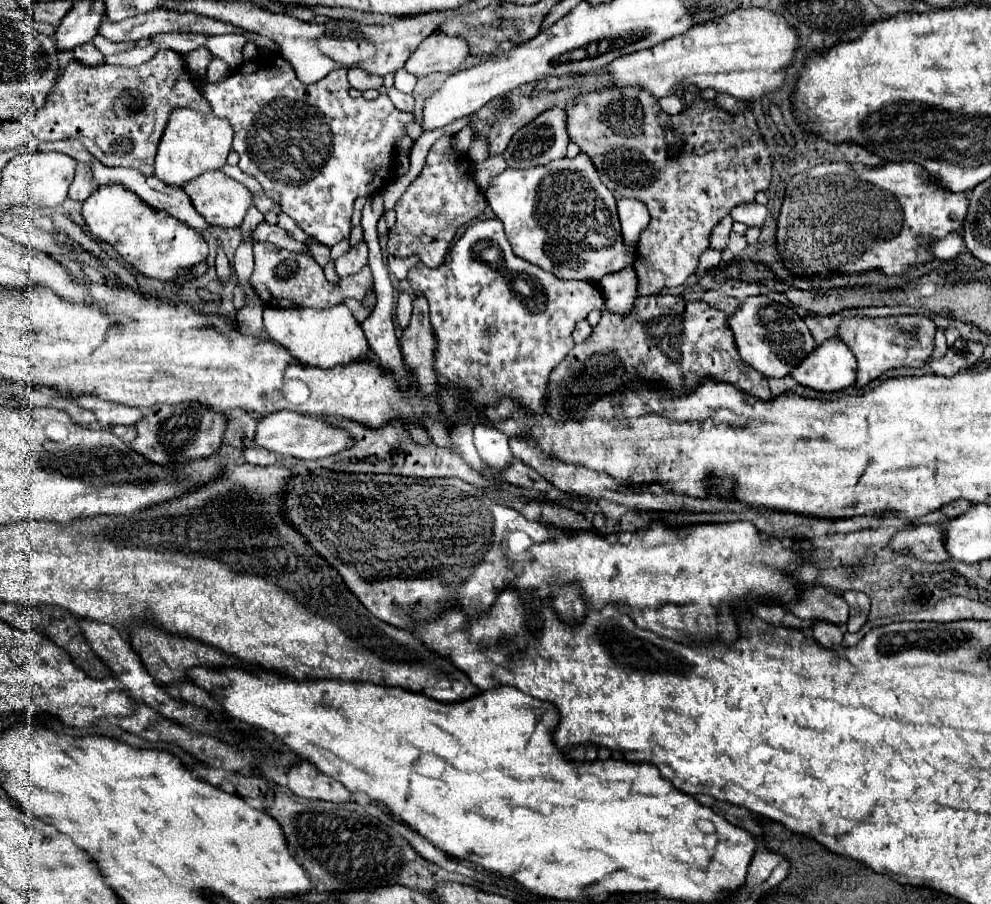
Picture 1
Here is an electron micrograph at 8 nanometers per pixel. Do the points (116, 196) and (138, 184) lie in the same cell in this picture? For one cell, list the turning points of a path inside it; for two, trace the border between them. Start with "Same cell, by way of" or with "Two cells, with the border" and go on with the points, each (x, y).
Two cells, with the border (96, 189), (106, 185), (121, 185), (124, 189), (130, 190), (134, 195), (137, 195), (138, 199), (143, 200), (151, 208), (167, 212)

